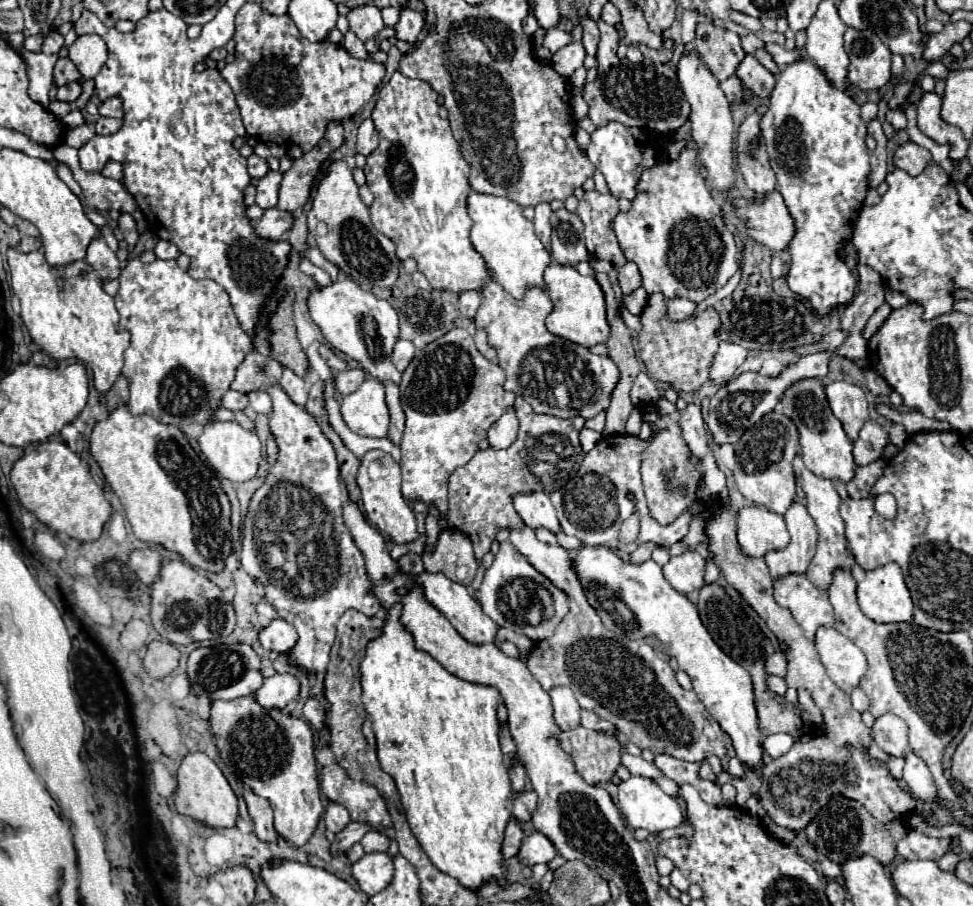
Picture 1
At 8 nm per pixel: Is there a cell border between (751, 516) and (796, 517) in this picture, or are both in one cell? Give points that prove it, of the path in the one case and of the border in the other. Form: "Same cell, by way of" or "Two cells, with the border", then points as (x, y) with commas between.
Two cells, with the border (764, 558), (771, 551), (785, 549), (791, 542), (791, 536), (788, 532), (784, 515)

